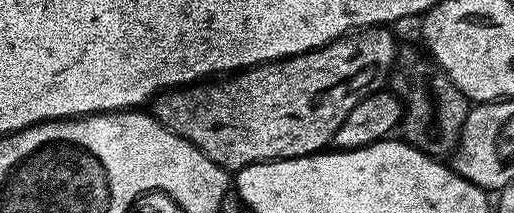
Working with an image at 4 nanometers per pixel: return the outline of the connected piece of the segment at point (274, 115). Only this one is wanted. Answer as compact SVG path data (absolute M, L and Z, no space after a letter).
M387 27L356 29L330 41L325 47L296 57L254 65L252 69L244 69L222 79L172 89L154 102L154 116L169 131L196 145L220 169L238 171L258 161L308 157L332 144L337 127L345 123L349 111L353 111L363 97L380 92L388 84L397 60L397 44L391 31Z

